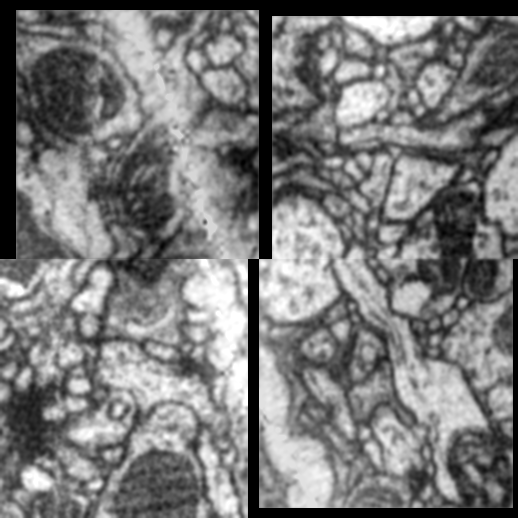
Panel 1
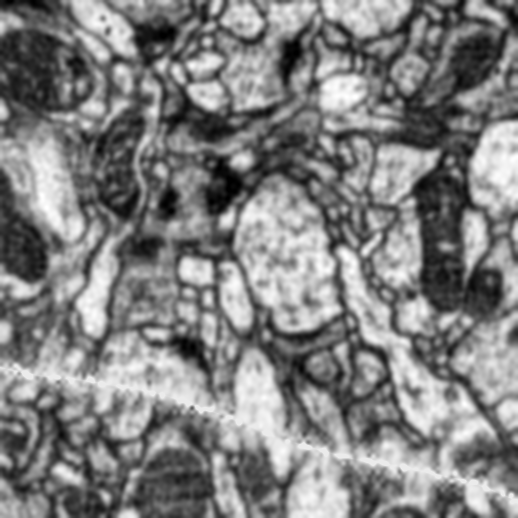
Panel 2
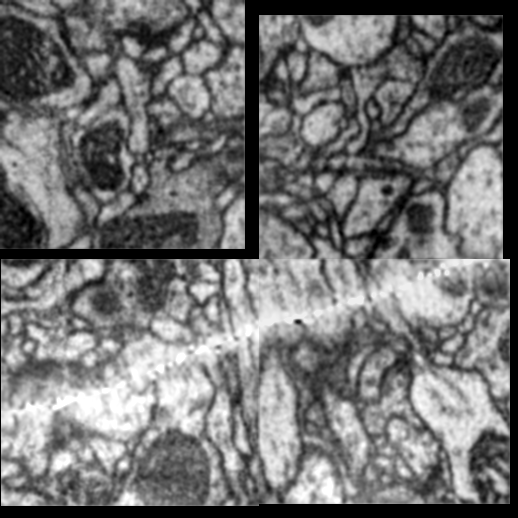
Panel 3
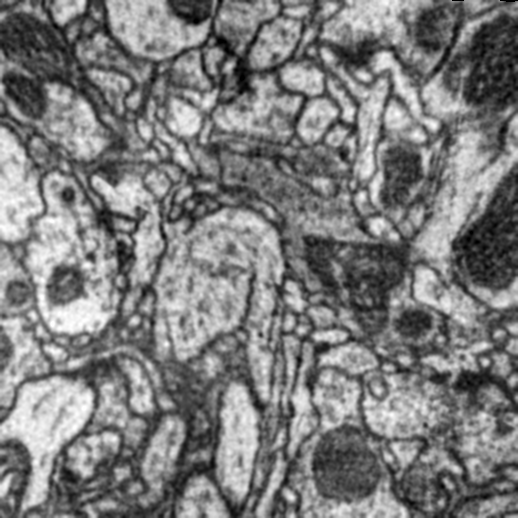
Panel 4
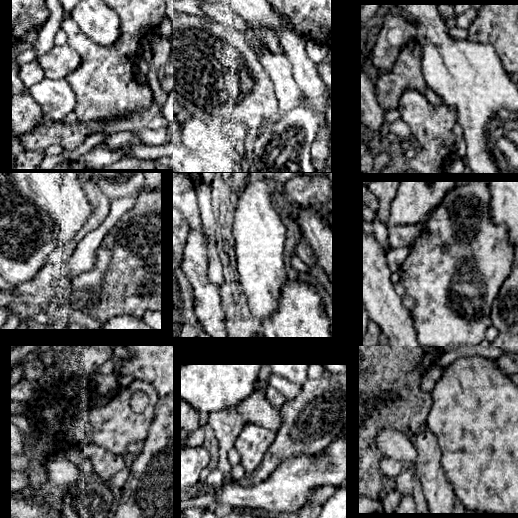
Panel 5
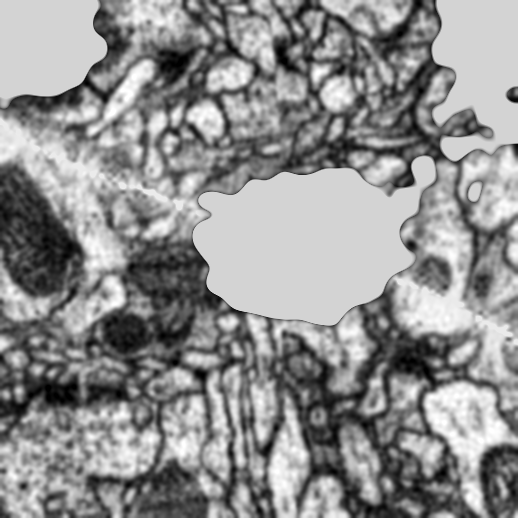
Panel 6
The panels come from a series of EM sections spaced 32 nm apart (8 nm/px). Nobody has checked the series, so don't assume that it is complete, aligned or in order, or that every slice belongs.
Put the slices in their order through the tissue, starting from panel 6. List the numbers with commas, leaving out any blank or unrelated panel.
6, 4, 3, 5, 1, 2

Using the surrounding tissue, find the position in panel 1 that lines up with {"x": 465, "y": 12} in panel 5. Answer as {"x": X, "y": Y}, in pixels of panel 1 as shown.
{"x": 436, "y": 331}

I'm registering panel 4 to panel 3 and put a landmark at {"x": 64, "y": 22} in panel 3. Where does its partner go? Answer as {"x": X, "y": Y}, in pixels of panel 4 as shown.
{"x": 450, "y": 25}

